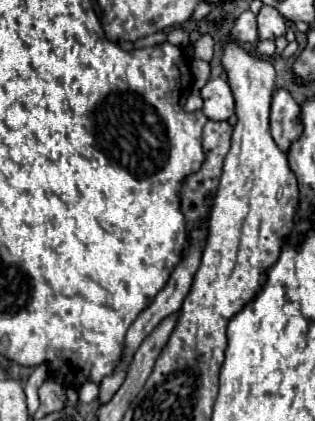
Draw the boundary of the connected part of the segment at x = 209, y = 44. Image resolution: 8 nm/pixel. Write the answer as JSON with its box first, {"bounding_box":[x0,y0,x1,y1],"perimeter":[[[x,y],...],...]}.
{"bounding_box":[192,34,214,62],"perimeter":[[[202,34],[194,44],[192,44],[192,58],[194,60],[206,60],[210,62],[214,54],[214,40],[210,34]]]}

